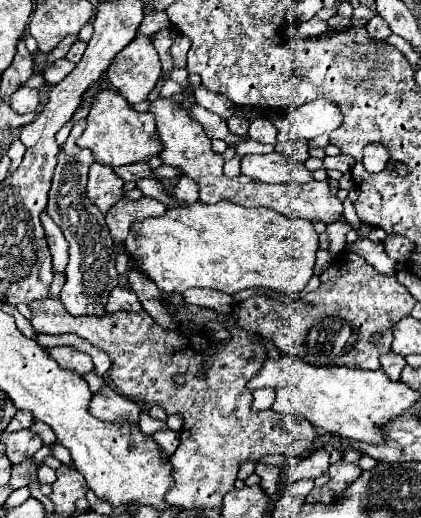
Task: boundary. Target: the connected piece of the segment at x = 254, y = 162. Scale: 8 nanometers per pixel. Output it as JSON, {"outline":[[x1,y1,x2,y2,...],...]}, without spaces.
{"outline":[[273,151,267,155,245,155,241,157,241,173,265,183,307,183,311,181,311,171,305,169,305,165,291,163,285,155]]}

